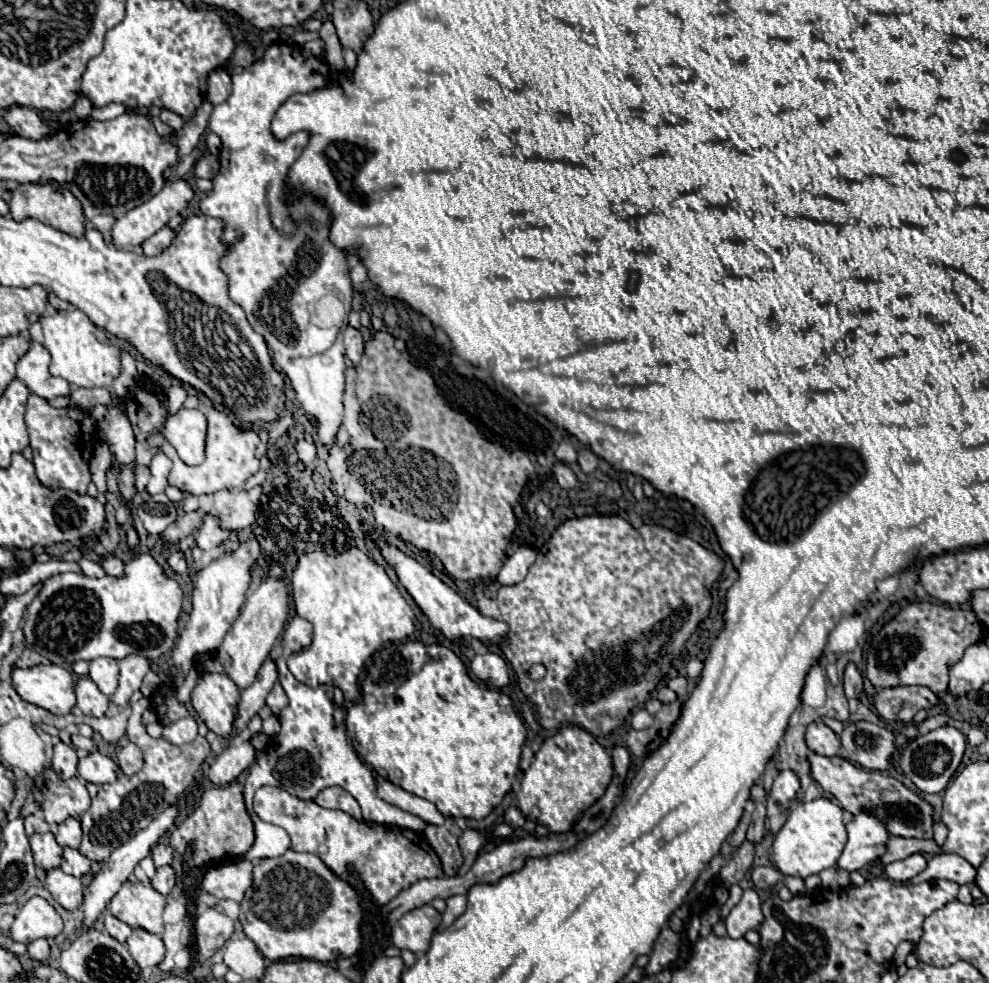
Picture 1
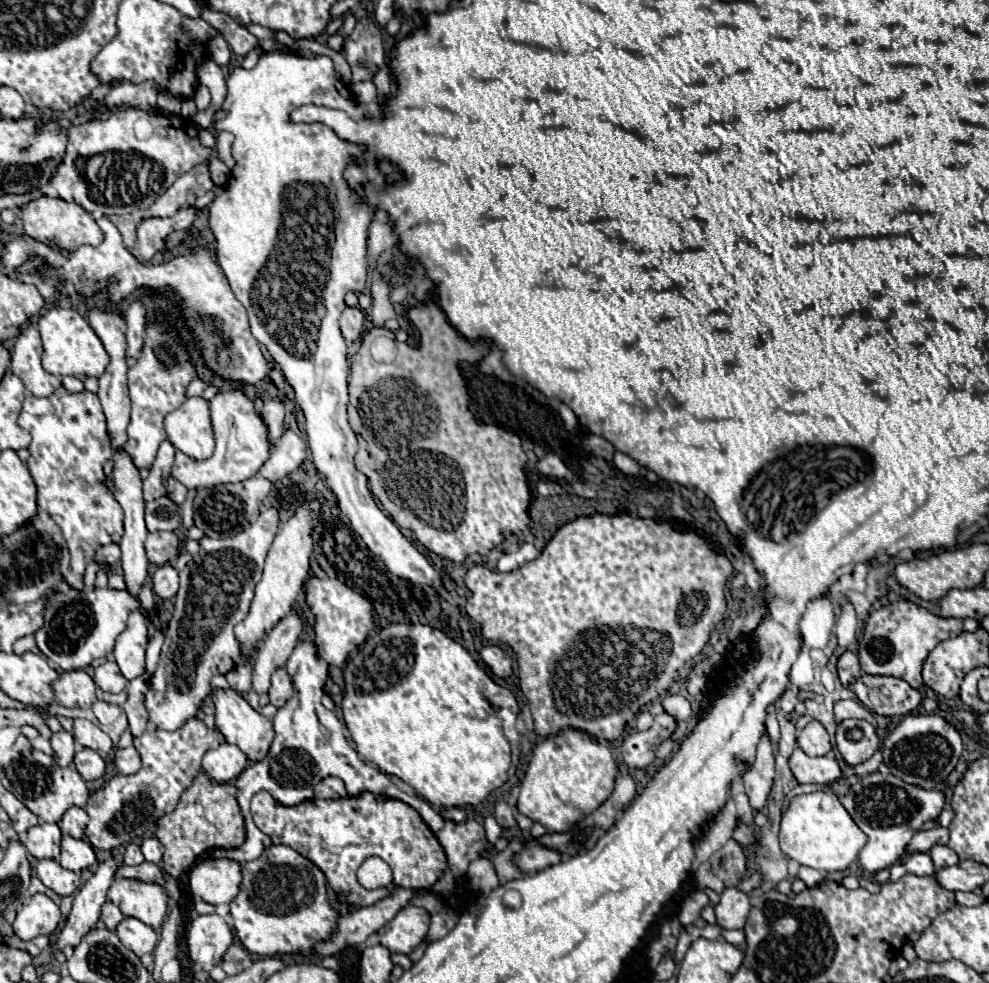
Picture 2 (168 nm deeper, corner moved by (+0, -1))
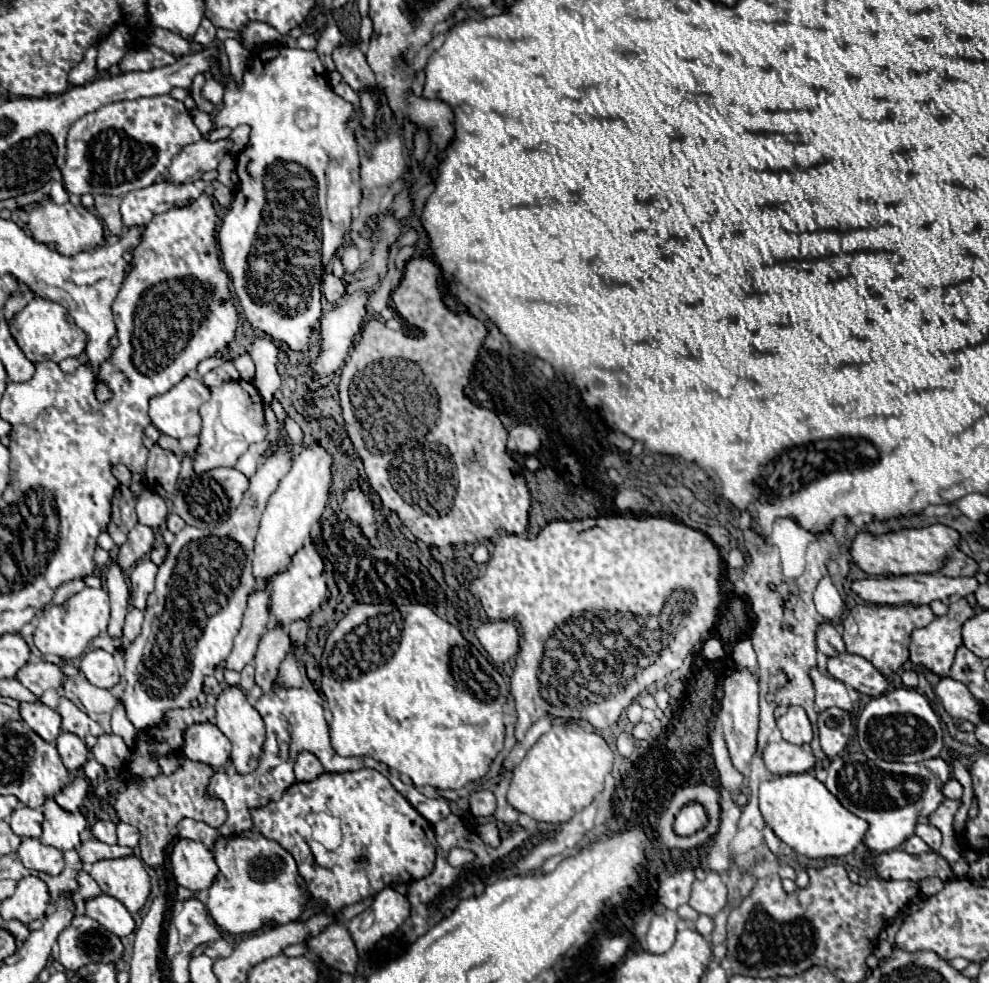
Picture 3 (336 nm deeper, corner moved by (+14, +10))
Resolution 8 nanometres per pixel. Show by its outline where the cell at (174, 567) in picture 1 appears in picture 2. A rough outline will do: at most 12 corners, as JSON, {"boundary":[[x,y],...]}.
{"boundary":[[160,566],[152,576],[152,588],[162,600],[178,592],[178,570]]}

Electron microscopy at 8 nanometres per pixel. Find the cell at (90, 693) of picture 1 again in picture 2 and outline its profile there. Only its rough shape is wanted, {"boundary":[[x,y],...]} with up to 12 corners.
{"boundary":[[84,670],[62,672],[52,682],[66,708],[92,706],[96,684]]}

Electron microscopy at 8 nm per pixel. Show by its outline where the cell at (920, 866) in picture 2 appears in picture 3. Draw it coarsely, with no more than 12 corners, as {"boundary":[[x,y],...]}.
{"boundary":[[912,835],[904,849],[918,855],[932,851],[918,835]]}

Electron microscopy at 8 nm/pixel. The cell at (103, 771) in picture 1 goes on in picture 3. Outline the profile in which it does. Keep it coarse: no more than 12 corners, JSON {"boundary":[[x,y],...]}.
{"boundary":[[62,731],[58,753],[68,771],[86,763],[88,749],[82,739]]}

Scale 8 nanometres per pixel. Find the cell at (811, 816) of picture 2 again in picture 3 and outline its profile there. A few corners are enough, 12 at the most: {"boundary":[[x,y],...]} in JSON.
{"boundary":[[812,773],[758,791],[764,823],[796,853],[842,857],[868,831]]}

